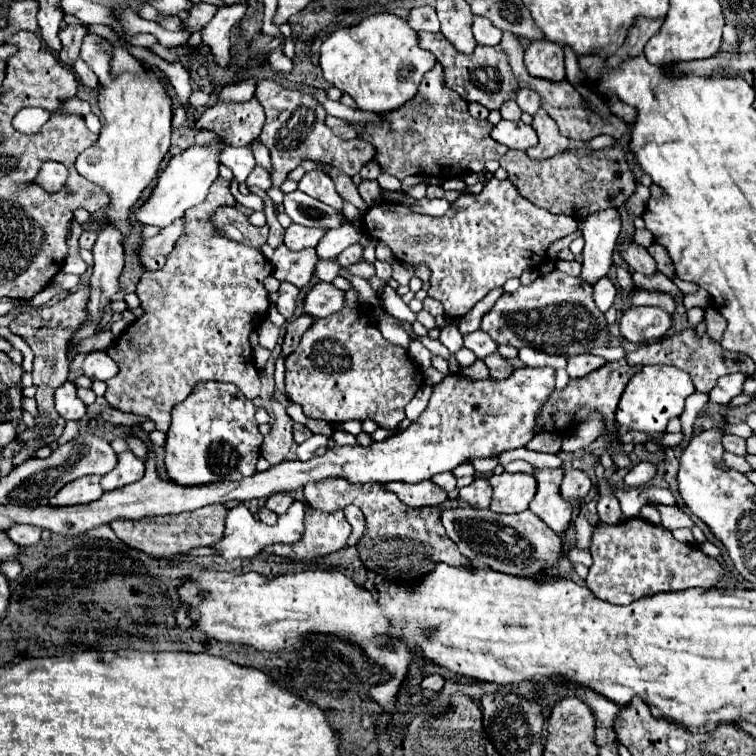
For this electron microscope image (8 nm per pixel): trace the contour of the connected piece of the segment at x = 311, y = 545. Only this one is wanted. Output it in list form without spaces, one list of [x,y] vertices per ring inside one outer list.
[[[306,504],[304,516],[304,534],[300,540],[292,544],[272,544],[262,552],[290,558],[294,562],[310,562],[312,558],[328,556],[346,548],[346,540],[352,532],[350,524],[344,518],[342,510],[336,512],[320,512]]]

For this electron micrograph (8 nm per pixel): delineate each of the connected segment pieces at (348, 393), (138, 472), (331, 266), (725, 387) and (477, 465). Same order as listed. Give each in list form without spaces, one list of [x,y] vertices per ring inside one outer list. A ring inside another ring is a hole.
[[[354,288],[344,292],[344,308],[324,320],[316,320],[302,336],[298,348],[285,361],[285,390],[290,400],[298,402],[308,418],[326,420],[328,424],[338,424],[344,420],[374,420],[380,428],[392,432],[404,420],[404,406],[414,396],[416,388],[422,384],[422,374],[416,364],[408,358],[404,348],[392,346],[382,338],[376,324],[352,308],[368,308],[360,302]]]
[[[124,452],[120,454],[116,468],[102,476],[102,488],[106,492],[116,490],[116,488],[122,488],[140,480],[142,476],[144,476],[144,464],[132,452]]]
[[[318,260],[314,274],[316,274],[316,278],[322,280],[322,282],[332,282],[332,280],[336,278],[338,268],[340,268],[340,264],[338,264],[336,260],[334,260],[334,262],[330,262],[330,260]]]
[[[728,374],[728,376],[722,376],[716,384],[716,388],[712,388],[712,394],[710,394],[710,402],[716,402],[716,404],[730,404],[730,400],[738,394],[742,394],[742,386],[744,386],[744,380],[746,380],[746,374]]]
[[[490,456],[490,458],[480,458],[480,460],[470,460],[470,464],[474,466],[474,470],[478,474],[484,474],[484,476],[490,476],[494,466],[498,464],[498,458],[496,456]]]

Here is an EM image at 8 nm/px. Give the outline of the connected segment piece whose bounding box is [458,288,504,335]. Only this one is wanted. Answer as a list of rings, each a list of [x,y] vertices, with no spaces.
[[[496,288],[478,302],[464,317],[459,320],[458,328],[462,335],[480,328],[482,317],[493,307],[496,300],[502,296],[503,290]]]

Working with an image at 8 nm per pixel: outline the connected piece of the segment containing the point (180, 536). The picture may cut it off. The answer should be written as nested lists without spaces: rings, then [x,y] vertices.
[[[208,504],[204,508],[182,512],[176,516],[162,516],[162,518],[144,518],[144,520],[116,520],[110,522],[110,528],[116,532],[116,536],[126,542],[128,546],[146,552],[150,556],[170,556],[178,552],[188,552],[192,548],[210,546],[216,540],[220,540],[224,530],[224,516],[226,508],[222,504]]]

